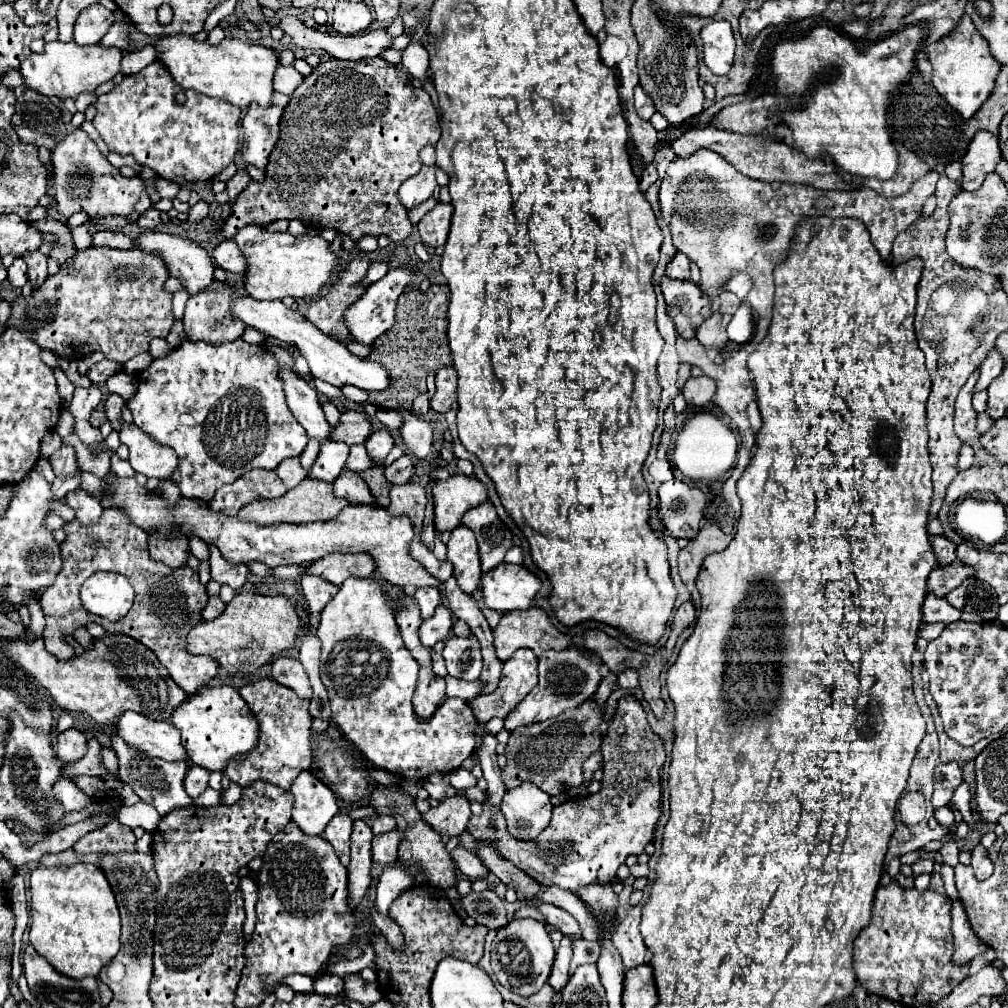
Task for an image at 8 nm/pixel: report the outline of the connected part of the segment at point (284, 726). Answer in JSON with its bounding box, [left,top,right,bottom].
[223,678,313,790]

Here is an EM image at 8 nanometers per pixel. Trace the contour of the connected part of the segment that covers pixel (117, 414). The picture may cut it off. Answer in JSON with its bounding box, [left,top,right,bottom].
[105,394,125,432]

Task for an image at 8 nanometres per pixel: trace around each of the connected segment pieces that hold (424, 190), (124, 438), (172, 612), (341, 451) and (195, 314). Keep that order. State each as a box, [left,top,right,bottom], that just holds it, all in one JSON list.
[[399,166,435,210],[119,422,177,480],[39,506,217,694],[307,438,349,482],[183,292,245,344]]

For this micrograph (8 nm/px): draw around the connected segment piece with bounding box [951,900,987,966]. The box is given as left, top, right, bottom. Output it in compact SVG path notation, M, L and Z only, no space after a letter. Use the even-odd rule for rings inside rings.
M953 900L951 918L953 918L953 940L955 940L953 964L963 966L965 960L971 960L973 956L985 952L987 945L977 940L977 936L971 930L971 926L965 924L965 910L963 910L961 902L957 902L957 900Z

